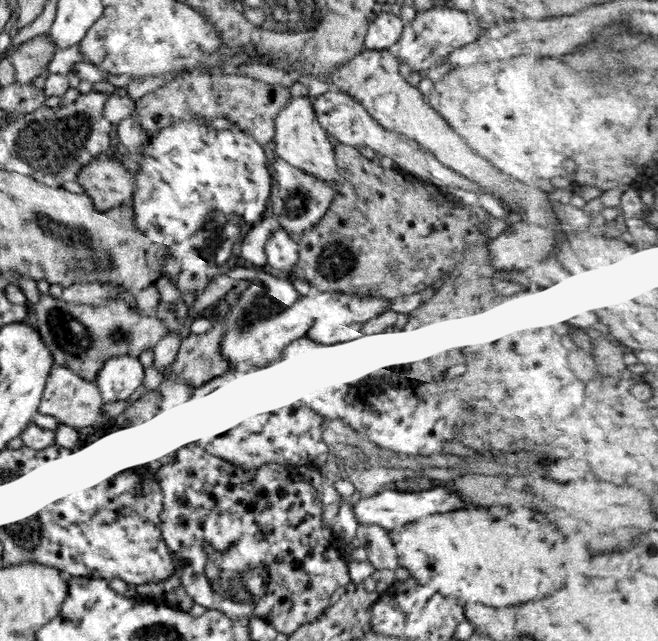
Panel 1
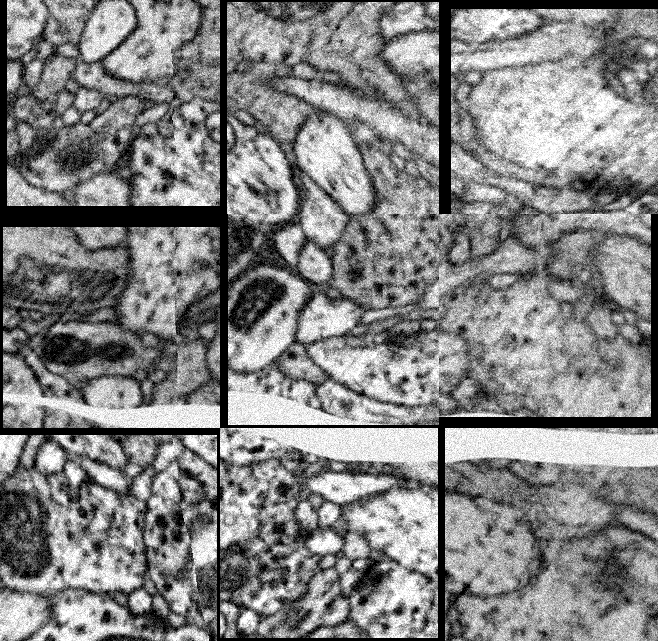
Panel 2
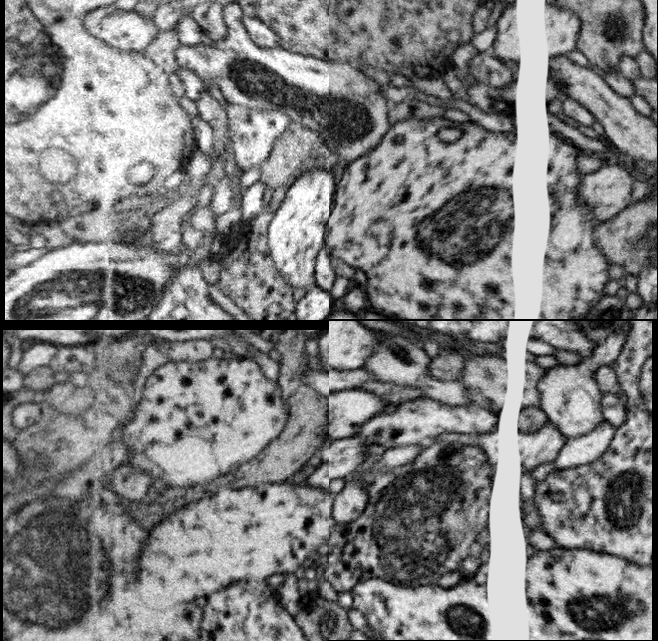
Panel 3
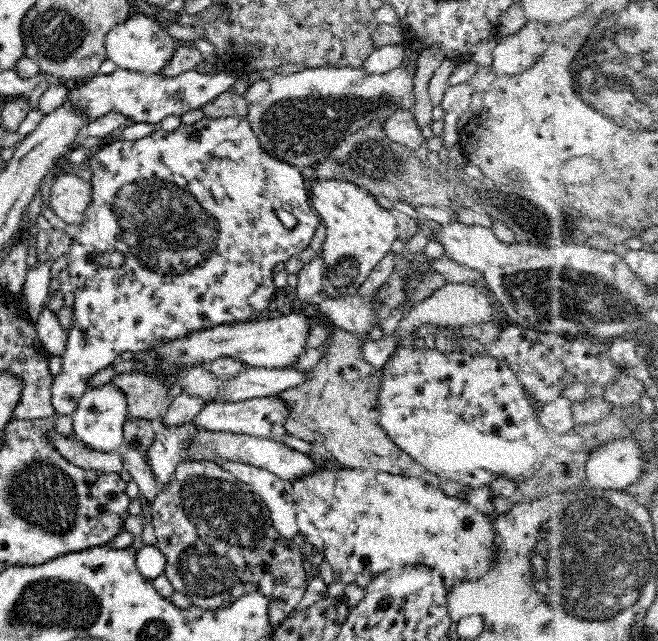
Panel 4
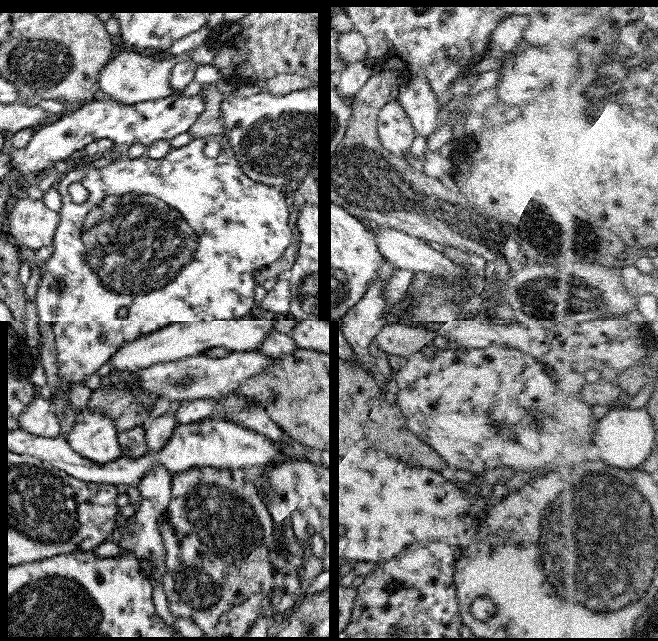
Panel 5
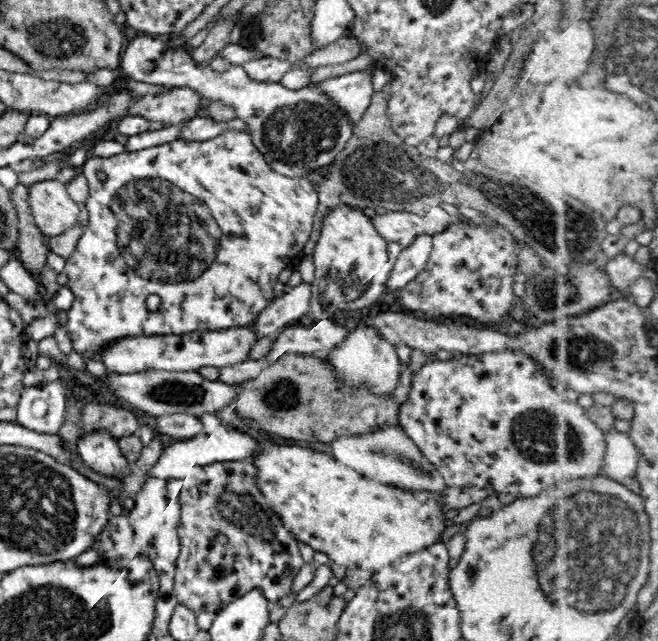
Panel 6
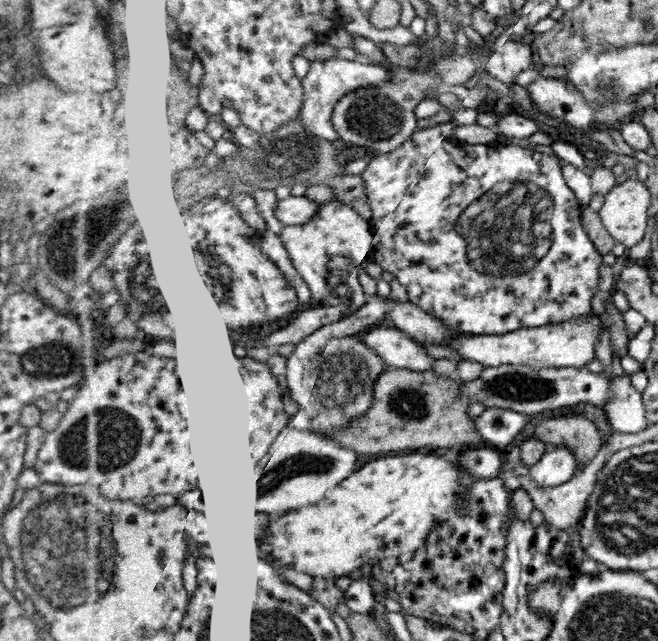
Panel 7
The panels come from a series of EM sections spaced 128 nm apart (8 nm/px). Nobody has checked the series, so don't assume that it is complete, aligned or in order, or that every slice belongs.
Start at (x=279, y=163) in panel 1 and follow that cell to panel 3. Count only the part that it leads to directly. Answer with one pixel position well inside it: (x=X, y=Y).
(x=327, y=275)

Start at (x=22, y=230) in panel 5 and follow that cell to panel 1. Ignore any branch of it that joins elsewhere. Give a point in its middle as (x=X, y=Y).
(x=107, y=182)

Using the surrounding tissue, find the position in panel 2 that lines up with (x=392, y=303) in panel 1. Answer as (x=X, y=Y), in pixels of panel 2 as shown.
(x=411, y=305)

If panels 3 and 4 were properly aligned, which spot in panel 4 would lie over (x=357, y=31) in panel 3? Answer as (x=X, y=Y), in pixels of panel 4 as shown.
(x=292, y=39)

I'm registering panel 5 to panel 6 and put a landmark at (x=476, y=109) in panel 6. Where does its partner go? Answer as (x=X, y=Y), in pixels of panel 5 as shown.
(x=469, y=120)

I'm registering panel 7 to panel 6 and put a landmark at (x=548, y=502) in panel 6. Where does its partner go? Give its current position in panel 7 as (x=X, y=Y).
(x=105, y=502)

